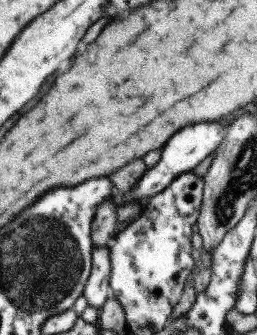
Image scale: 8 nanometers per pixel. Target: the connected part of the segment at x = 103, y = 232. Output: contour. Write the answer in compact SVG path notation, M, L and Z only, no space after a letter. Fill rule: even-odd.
M112 196L104 198L96 206L96 211L90 224L90 237L93 247L107 246L117 232L115 210Z

